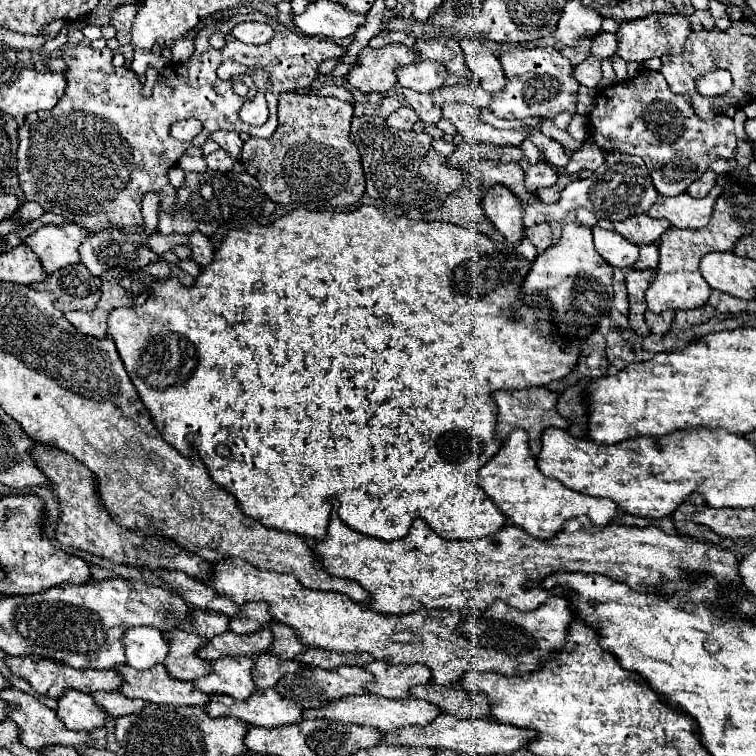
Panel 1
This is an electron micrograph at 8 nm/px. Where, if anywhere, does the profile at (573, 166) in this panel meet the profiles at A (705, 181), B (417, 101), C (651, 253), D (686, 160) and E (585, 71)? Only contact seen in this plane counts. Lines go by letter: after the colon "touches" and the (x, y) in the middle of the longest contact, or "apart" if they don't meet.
A: apart
B: apart
C: apart
D: touches (597, 144)
E: apart

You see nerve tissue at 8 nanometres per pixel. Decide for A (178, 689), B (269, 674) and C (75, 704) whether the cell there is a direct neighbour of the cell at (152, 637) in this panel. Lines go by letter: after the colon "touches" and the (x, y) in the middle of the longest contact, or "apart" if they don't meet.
A: touches (143, 669)
B: apart
C: apart

